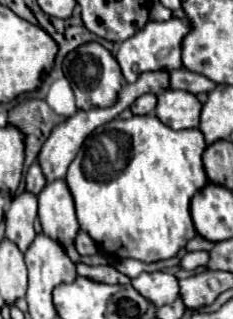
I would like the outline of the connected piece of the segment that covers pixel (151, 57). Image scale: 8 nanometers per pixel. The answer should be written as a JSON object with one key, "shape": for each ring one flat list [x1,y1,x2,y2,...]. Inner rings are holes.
{"shape":[[171,17,167,21,149,21,139,33,129,37,121,43,121,49,117,53,117,61,121,65,123,77,133,83,133,65,139,67,139,73,145,71,173,71,181,69,181,47,183,37,191,31,191,19,189,17]]}

